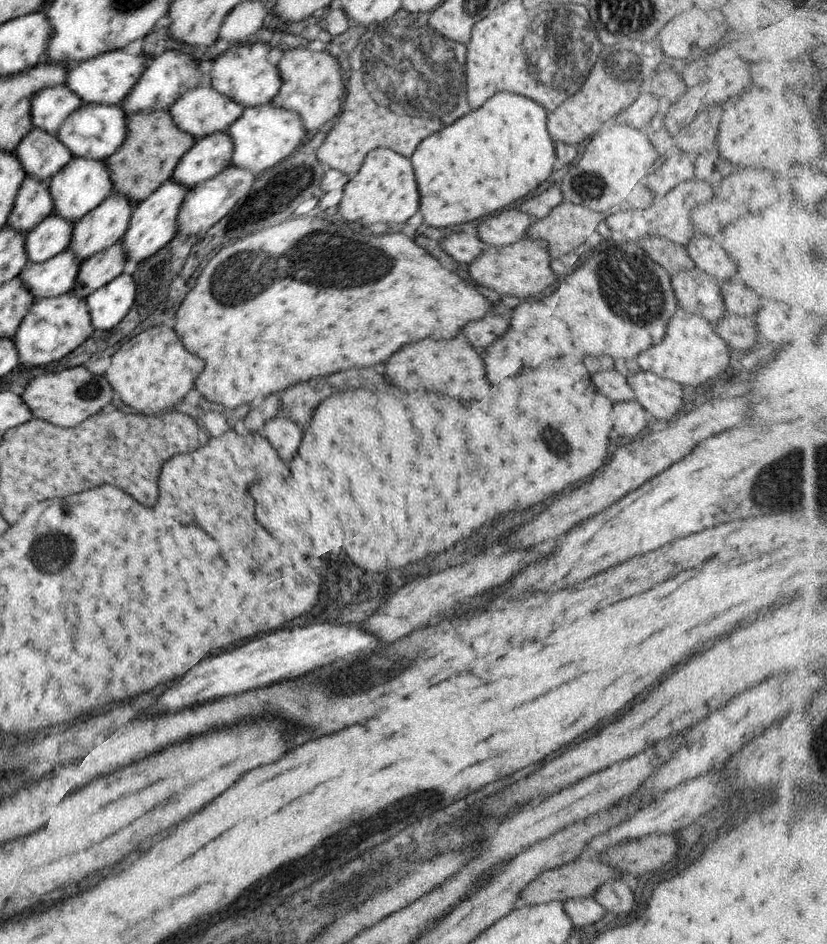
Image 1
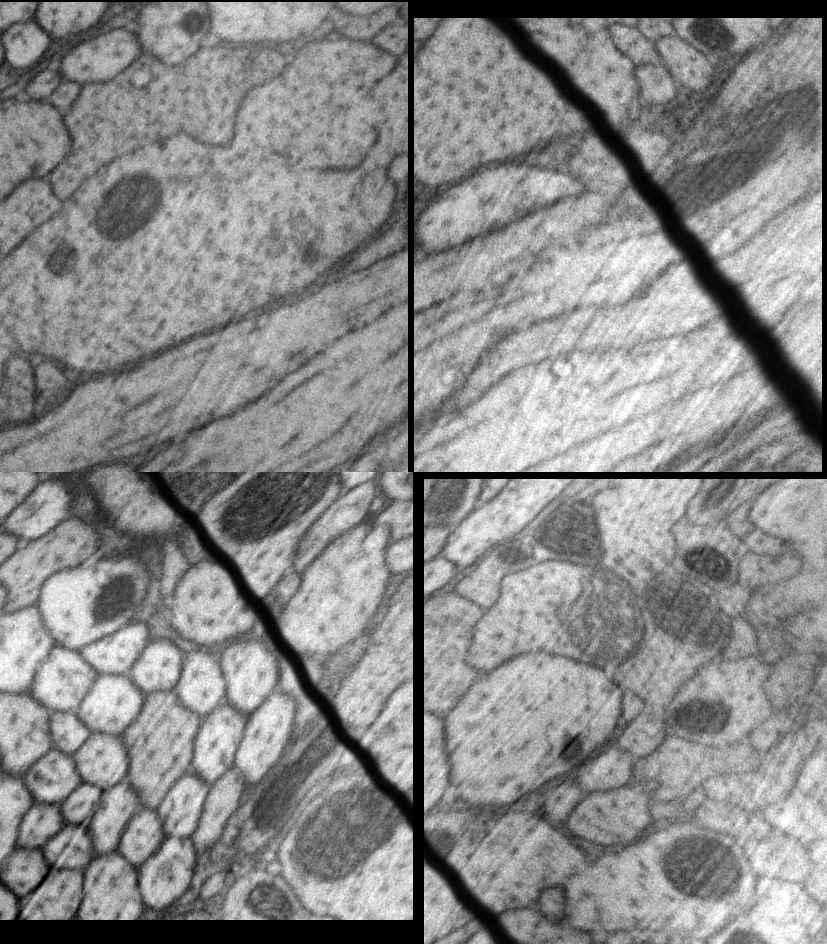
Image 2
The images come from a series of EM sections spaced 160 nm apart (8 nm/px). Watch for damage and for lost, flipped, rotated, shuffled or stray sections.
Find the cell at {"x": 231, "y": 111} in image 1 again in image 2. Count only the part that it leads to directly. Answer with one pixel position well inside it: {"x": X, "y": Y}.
{"x": 202, "y": 687}

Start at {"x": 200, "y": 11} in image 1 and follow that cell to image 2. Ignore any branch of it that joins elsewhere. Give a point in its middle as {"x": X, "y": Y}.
{"x": 211, "y": 604}

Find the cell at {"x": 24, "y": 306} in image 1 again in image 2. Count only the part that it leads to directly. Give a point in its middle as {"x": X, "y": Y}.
{"x": 58, "y": 899}

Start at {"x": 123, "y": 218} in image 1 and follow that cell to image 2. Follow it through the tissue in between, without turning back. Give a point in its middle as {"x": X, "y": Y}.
{"x": 108, "y": 822}

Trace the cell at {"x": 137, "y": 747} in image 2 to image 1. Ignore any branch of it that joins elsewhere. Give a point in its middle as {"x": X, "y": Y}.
{"x": 143, "y": 165}

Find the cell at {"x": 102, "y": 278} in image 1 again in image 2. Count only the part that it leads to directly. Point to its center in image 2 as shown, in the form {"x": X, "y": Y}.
{"x": 145, "y": 831}

